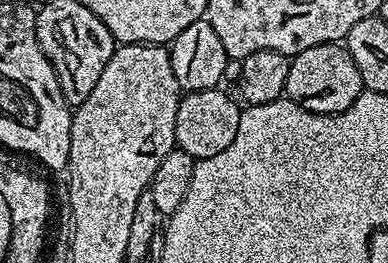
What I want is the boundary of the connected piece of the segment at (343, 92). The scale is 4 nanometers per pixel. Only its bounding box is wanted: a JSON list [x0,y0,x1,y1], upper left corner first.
[284,42,362,114]

